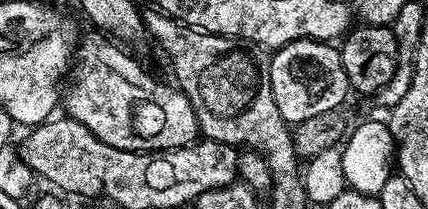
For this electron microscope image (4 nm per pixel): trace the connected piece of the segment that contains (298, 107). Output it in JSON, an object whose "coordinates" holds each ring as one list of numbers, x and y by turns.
{"coordinates":[[293,41,275,49,269,58,269,67,272,99,276,99,280,115,284,115,291,126,304,123,316,115,324,115,324,111,341,109,347,104,346,96,351,96,341,52,325,41]]}

